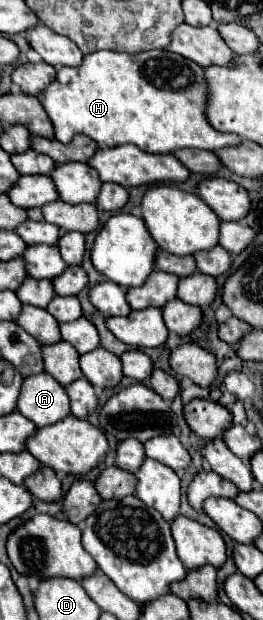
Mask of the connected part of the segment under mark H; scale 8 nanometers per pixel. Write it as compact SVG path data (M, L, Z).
M94 51L84 57L80 67L60 67L56 79L42 93L42 105L54 123L56 139L70 143L74 135L86 135L100 147L118 147L132 143L146 153L174 153L184 147L206 151L220 151L222 147L236 147L242 143L238 135L226 135L210 127L206 119L206 79L204 69L172 51L146 53L118 53Z

